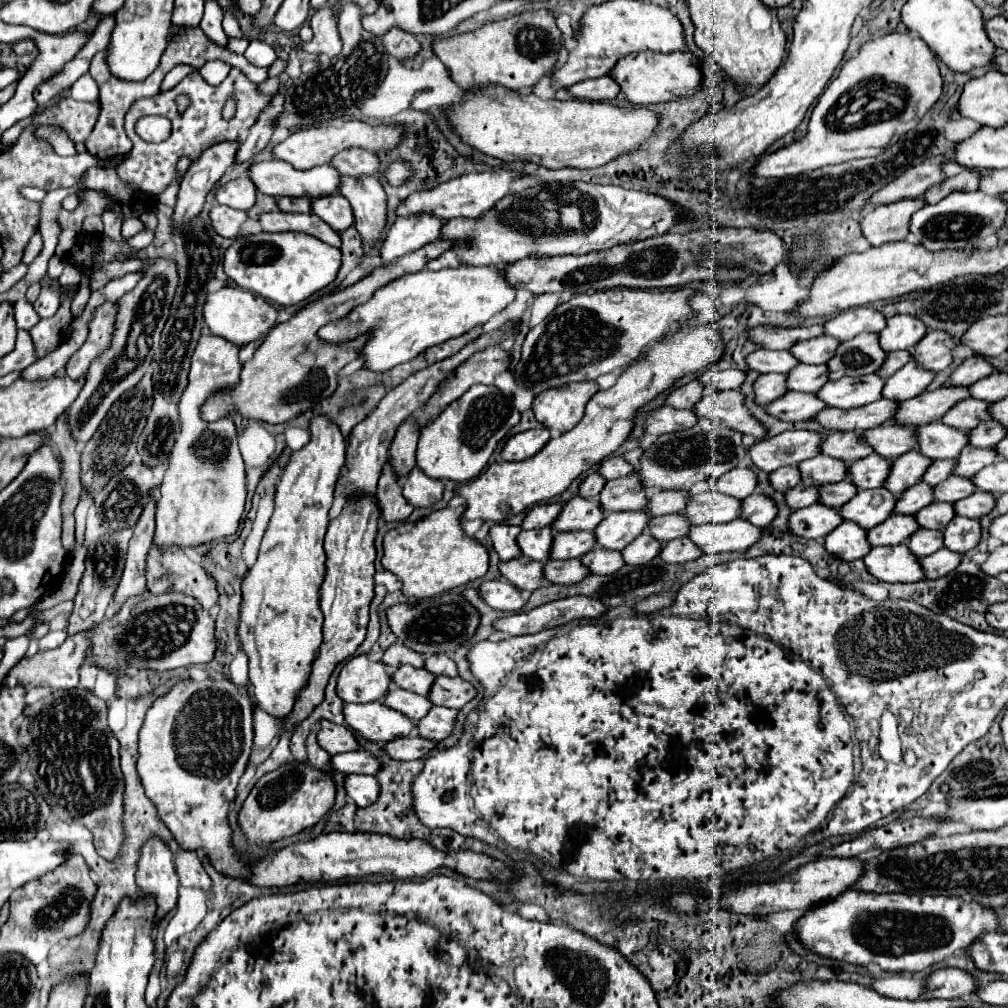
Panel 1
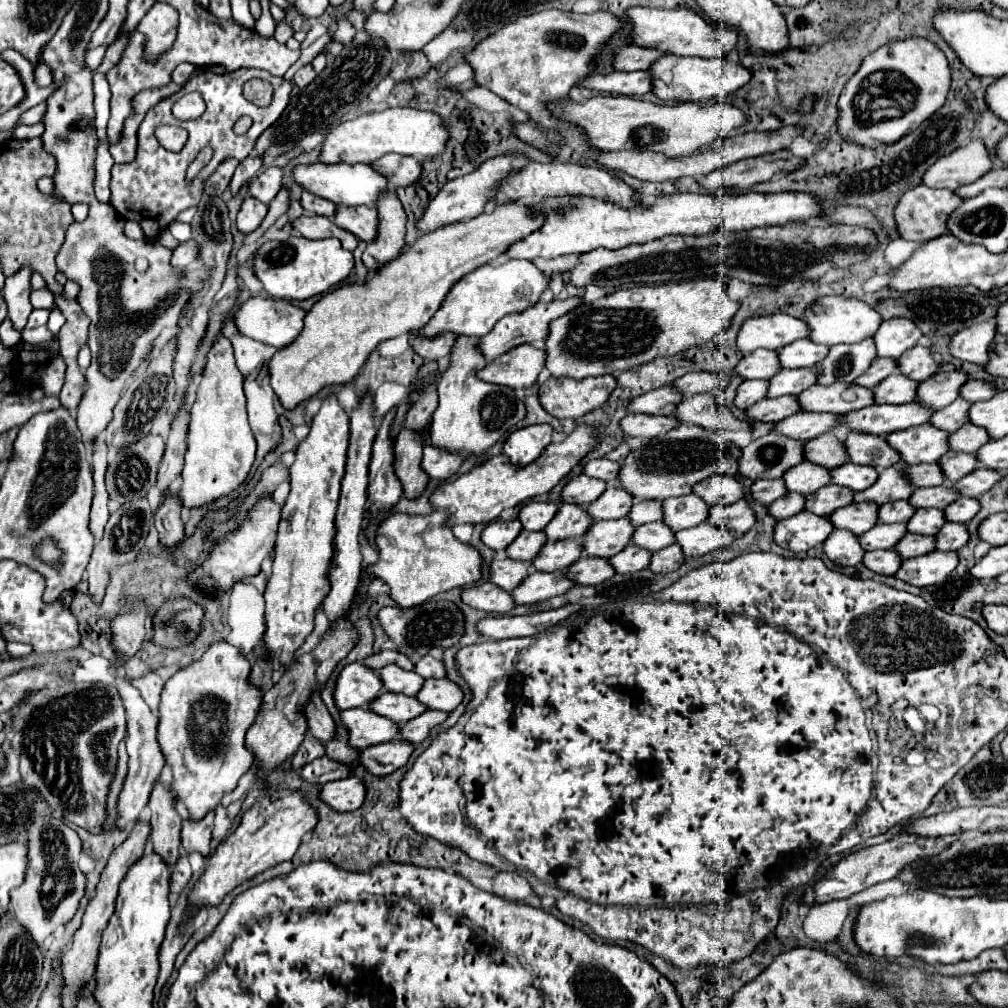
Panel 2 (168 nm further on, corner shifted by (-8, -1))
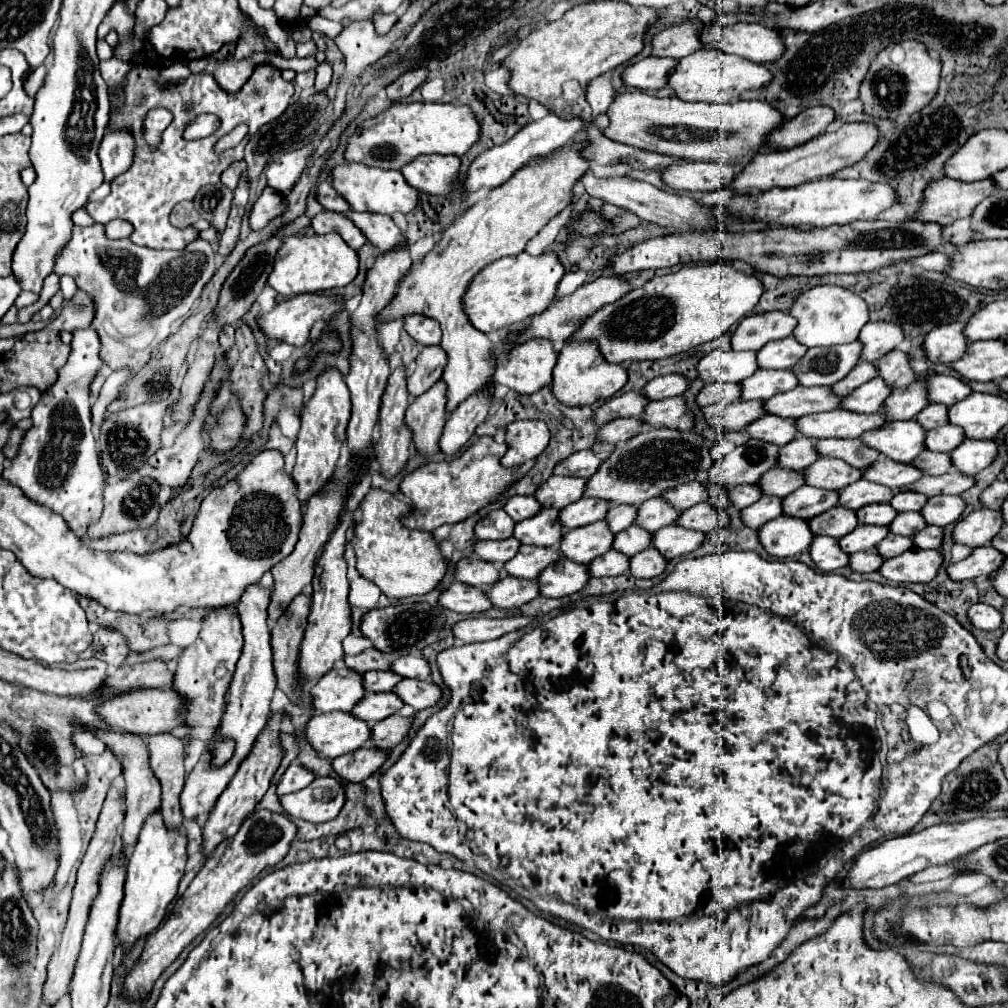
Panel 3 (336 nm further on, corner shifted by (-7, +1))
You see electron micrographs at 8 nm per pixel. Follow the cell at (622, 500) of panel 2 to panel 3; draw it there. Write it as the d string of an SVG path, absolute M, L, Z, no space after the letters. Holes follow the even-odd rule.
M581 498L571 506L565 506L565 510L559 510L559 522L567 530L587 526L597 520L603 520L603 510L607 510L607 506L609 502L595 502L593 498Z

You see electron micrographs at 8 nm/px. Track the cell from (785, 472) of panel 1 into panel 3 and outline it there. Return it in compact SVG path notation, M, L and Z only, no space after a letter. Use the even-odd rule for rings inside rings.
M747 484L747 486L735 486L731 492L727 492L727 500L735 506L735 508L743 508L749 506L751 502L757 502L761 498L761 490L755 488L755 484Z

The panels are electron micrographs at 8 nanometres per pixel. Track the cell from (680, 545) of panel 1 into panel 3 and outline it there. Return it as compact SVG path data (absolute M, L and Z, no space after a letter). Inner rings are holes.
M643 550L629 558L629 574L635 578L655 578L665 570L665 558L657 550Z

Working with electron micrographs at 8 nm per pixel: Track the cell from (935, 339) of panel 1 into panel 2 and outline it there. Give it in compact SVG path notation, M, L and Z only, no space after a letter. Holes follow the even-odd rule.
M920 344L910 348L908 352L904 352L904 356L898 358L898 364L900 364L900 370L898 370L900 374L904 374L912 380L918 380L918 382L924 382L930 376L934 376L940 366L940 362L934 360L932 350L928 346L920 346Z

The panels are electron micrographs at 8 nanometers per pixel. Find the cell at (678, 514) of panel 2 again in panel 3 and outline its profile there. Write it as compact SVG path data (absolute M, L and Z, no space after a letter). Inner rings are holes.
M651 498L637 508L635 524L647 532L655 532L667 524L675 524L675 516L679 516L677 510L671 510L671 506L661 502L661 498Z

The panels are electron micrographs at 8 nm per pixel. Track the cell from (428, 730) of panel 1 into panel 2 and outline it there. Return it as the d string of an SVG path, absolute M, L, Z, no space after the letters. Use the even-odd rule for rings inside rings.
M426 710L424 714L420 714L414 720L406 722L400 728L400 734L402 734L404 740L410 740L414 744L420 744L420 742L426 740L426 736L430 734L430 730L434 726L440 726L446 718L448 718L448 712L442 712L442 710Z

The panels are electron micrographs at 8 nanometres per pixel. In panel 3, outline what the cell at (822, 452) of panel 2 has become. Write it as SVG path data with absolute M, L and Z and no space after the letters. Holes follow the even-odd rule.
M793 438L789 444L779 448L777 466L793 472L803 472L811 462L815 462L819 454L815 454L813 438Z

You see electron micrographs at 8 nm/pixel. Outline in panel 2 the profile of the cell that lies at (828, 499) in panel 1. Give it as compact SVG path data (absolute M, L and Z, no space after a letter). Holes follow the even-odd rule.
M828 484L824 488L820 488L818 492L814 494L808 494L808 512L816 512L818 516L830 516L834 510L842 508L842 506L848 506L854 502L854 492L850 488L840 488L838 484Z

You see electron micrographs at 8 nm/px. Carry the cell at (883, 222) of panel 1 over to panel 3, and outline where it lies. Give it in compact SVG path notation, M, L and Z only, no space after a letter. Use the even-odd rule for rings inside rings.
M941 178L927 186L927 198L923 198L921 214L917 220L939 222L941 226L953 224L957 218L969 218L975 206L995 190L993 178L981 182L963 182L953 178Z

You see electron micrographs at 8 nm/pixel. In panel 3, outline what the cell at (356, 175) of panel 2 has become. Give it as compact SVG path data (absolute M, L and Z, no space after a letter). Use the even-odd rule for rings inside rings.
M347 164L347 166L337 166L333 170L333 186L337 188L343 198L351 204L353 210L357 212L377 212L377 214L407 214L417 206L419 200L419 190L409 186L407 180L399 170L375 170L371 166L359 166L359 164Z

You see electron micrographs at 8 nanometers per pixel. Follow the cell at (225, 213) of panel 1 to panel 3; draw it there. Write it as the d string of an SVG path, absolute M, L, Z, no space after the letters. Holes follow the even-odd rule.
M265 188L249 214L251 230L263 230L271 220L281 216L285 212L285 208L287 208L287 202L285 202L283 194L273 188Z

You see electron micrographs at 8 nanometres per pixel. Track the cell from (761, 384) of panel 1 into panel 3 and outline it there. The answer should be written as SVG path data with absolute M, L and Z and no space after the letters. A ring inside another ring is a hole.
M713 382L713 384L705 384L695 402L697 406L709 406L715 402L735 402L739 400L739 384L723 384L723 382Z

